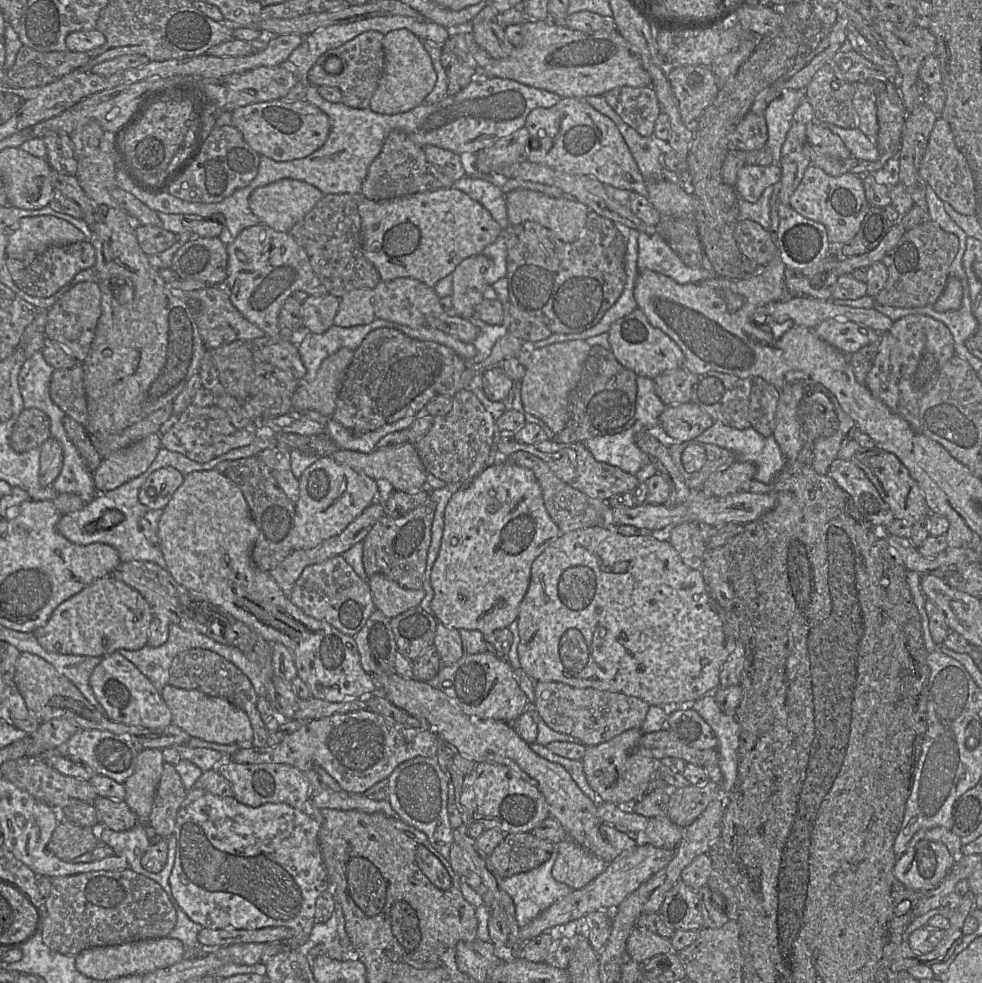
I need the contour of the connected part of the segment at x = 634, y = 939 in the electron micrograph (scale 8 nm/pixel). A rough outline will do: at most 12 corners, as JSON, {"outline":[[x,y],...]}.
{"outline":[[635,927],[626,943],[627,954],[643,963],[673,951],[671,940]]}

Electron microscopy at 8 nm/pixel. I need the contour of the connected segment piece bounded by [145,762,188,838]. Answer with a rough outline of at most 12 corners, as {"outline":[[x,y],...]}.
{"outline":[[165,762],[145,823],[163,838],[174,834],[187,793],[175,765]]}

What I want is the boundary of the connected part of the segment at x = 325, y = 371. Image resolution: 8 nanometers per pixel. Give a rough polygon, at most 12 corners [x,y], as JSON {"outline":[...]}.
{"outline":[[354,351],[325,358],[312,381],[299,382],[292,410],[331,417]]}

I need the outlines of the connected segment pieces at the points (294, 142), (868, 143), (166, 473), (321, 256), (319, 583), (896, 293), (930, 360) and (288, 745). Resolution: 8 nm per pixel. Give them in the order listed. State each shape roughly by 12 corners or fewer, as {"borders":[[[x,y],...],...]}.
{"borders":[[[285,98],[231,111],[259,155],[304,158],[326,142],[328,116]],[[817,123],[838,135],[851,157],[873,162],[880,153],[860,129]],[[160,468],[141,485],[138,499],[164,509],[185,475]],[[328,194],[289,231],[328,293],[381,281],[361,194]],[[342,555],[307,566],[290,600],[350,636],[375,610]],[[931,220],[882,259],[875,303],[933,305],[959,239]],[[909,315],[880,334],[865,385],[919,431],[920,400],[955,355],[951,332]],[[370,710],[311,720],[233,762],[321,767],[363,794],[438,735]]]}

